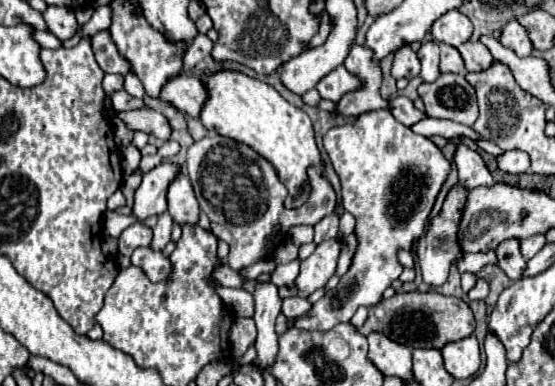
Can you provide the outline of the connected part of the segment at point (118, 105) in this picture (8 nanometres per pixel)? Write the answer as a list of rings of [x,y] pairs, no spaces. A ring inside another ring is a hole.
[[[117,91],[111,95],[111,103],[115,111],[133,111],[133,109],[143,109],[145,101],[143,99],[135,99],[131,95],[127,95],[127,91]]]

